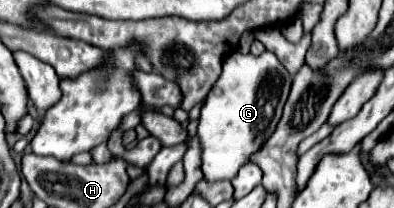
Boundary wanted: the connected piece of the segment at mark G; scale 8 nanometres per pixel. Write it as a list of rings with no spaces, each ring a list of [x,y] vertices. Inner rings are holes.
[[[269,51],[259,57],[235,53],[225,59],[223,73],[207,95],[199,117],[201,169],[207,181],[231,181],[239,167],[251,163],[251,157],[261,151],[267,137],[277,129],[291,81],[287,69]]]

